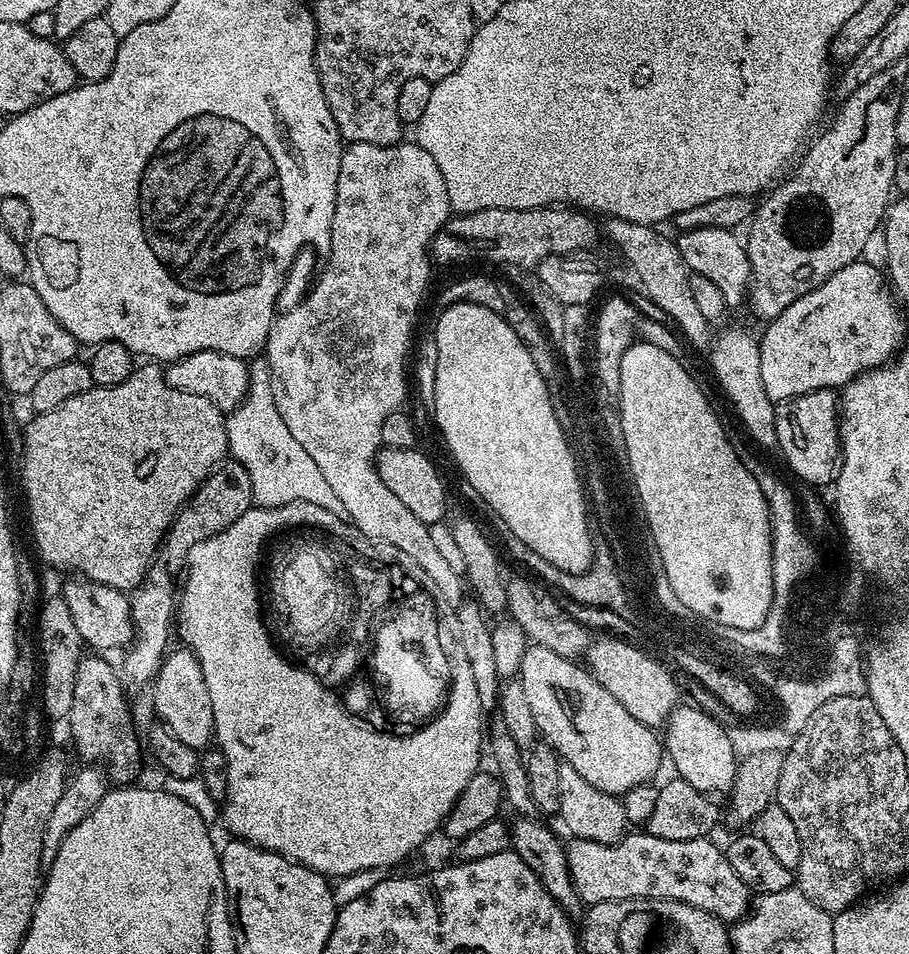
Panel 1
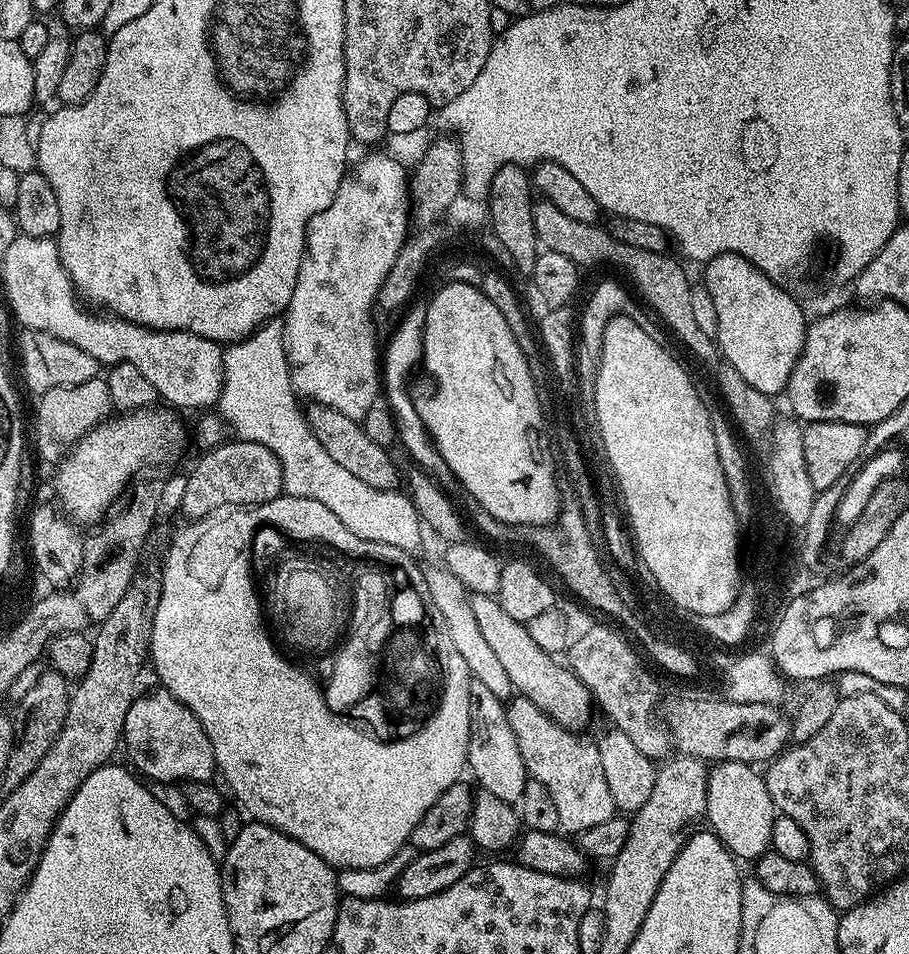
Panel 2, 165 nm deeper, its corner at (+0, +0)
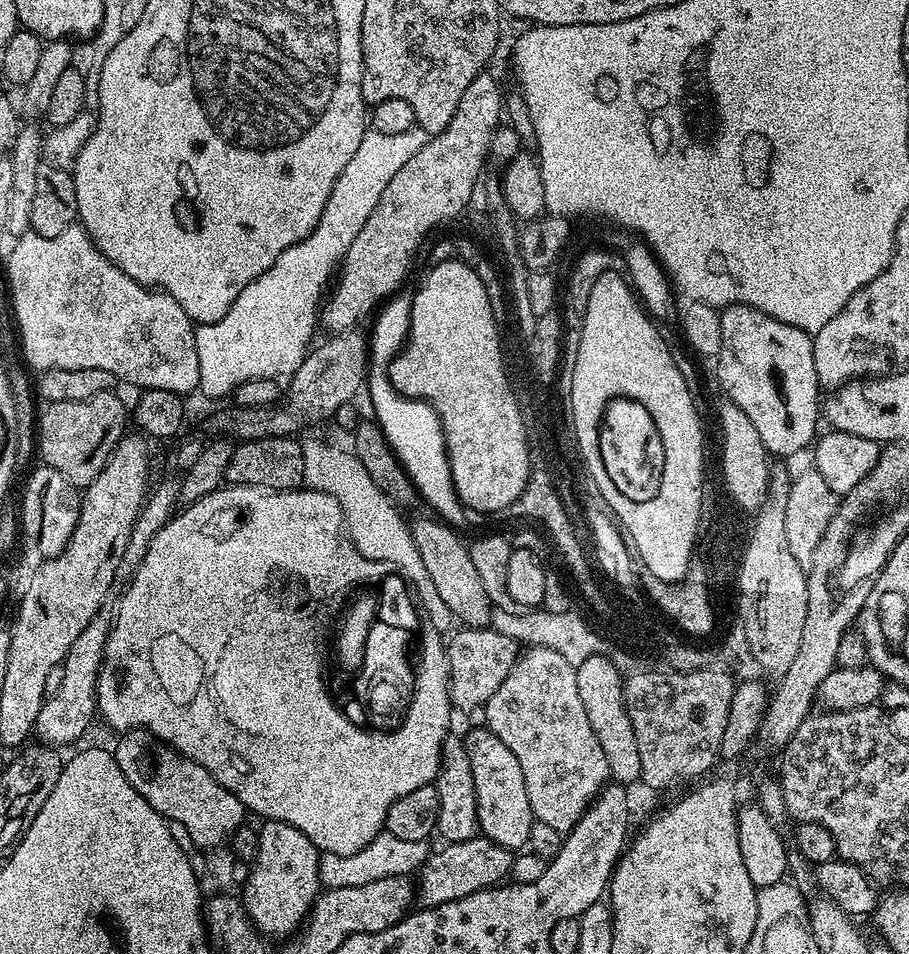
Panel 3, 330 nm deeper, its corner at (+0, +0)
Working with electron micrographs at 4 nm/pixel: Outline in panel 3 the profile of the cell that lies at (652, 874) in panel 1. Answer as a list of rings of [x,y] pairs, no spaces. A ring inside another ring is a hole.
[[[477,834],[466,842],[445,843],[440,847],[444,848],[437,852],[435,849],[418,869],[418,879],[414,884],[416,900],[425,908],[437,908],[446,902],[466,898],[478,890],[497,887],[509,879],[513,853],[483,834]]]

